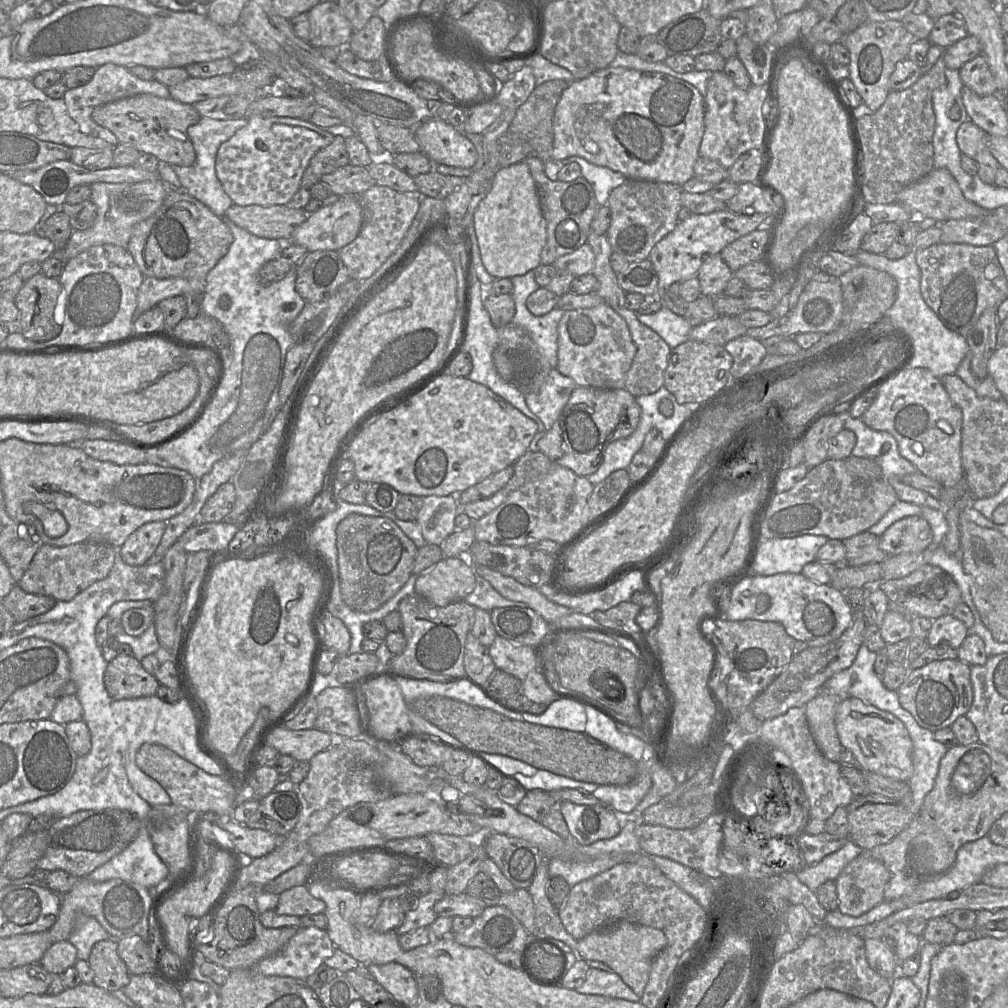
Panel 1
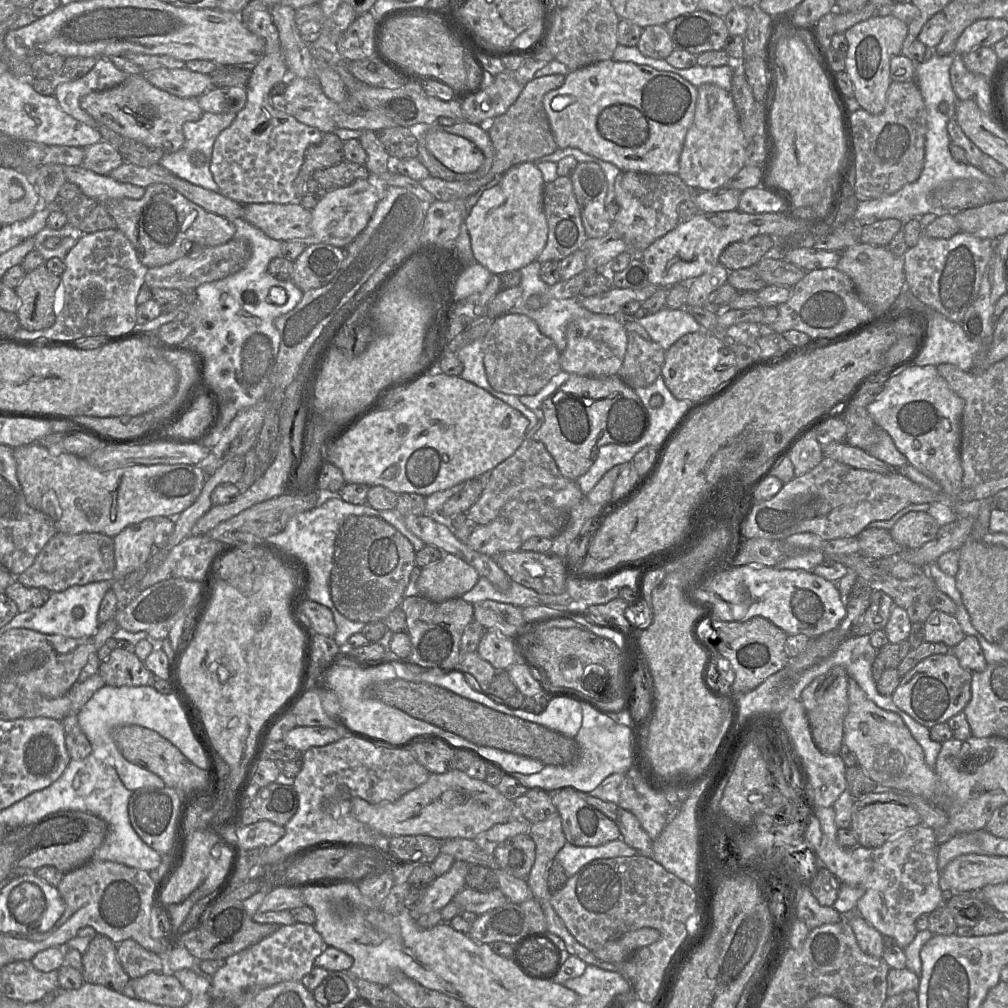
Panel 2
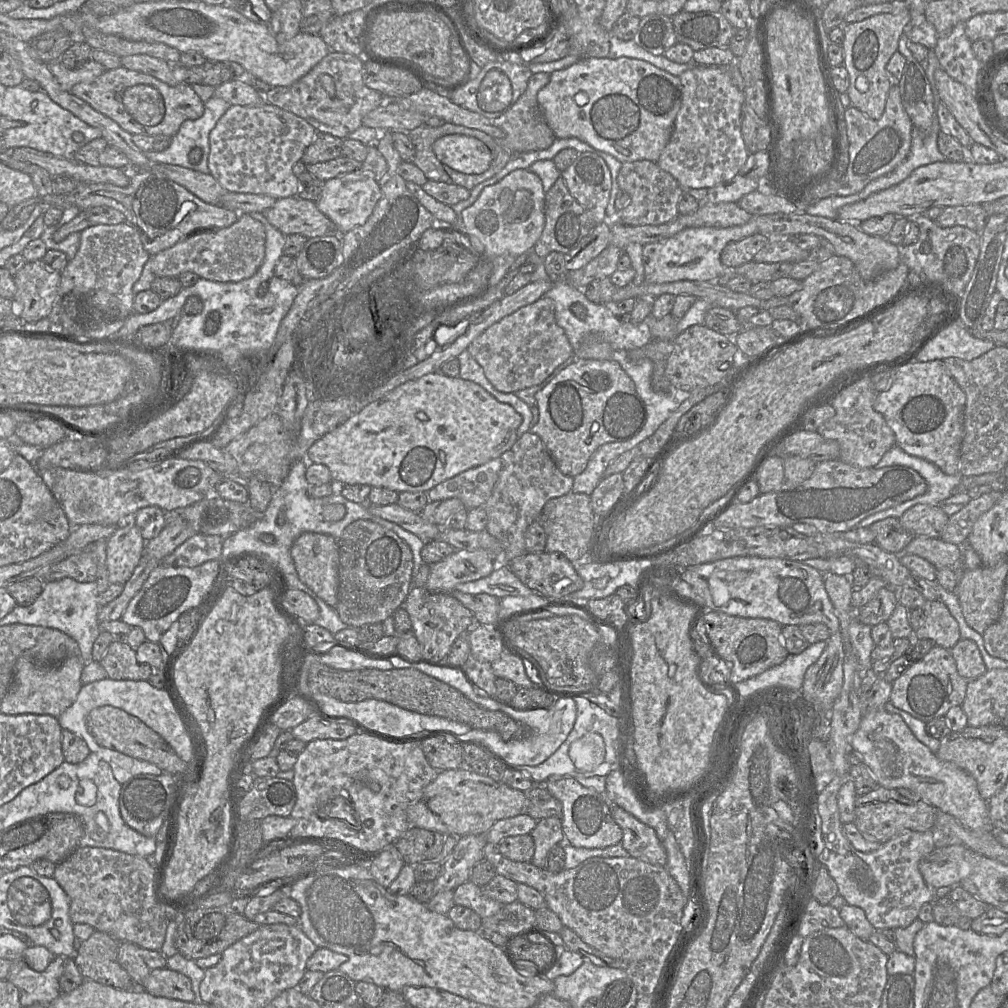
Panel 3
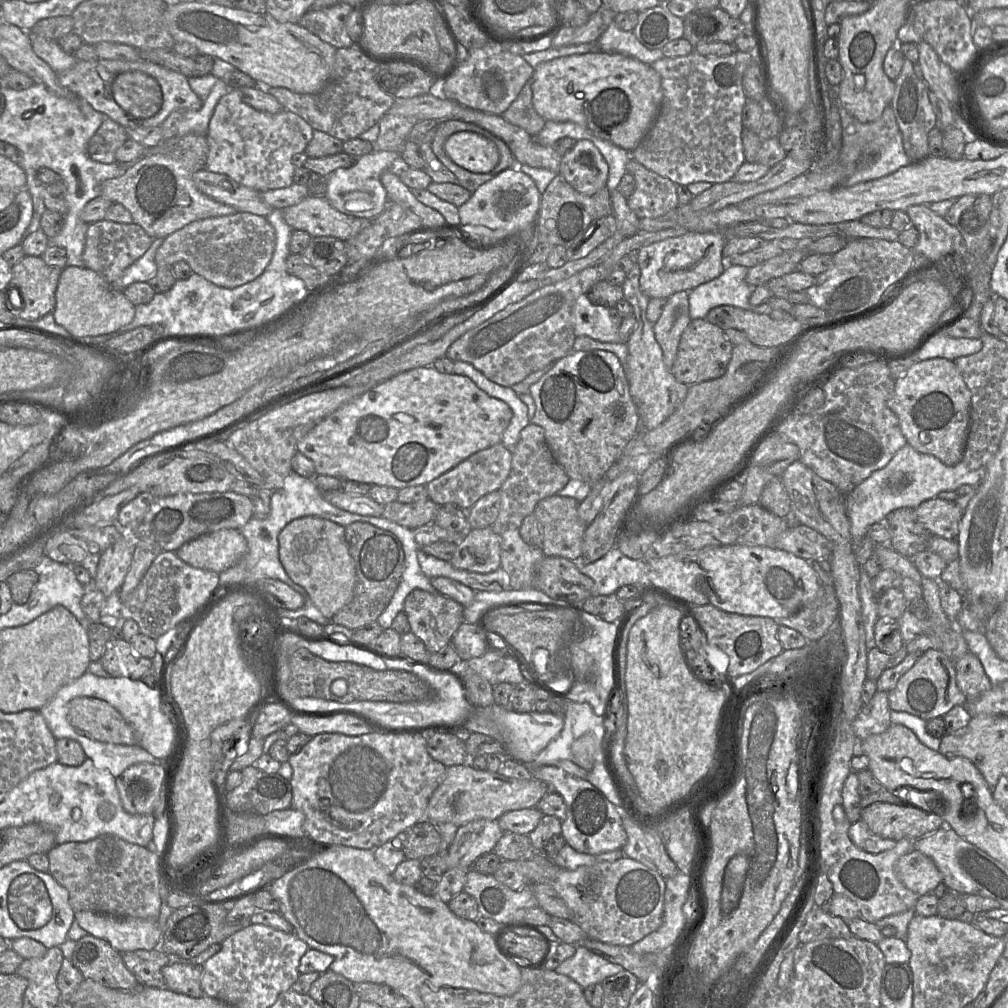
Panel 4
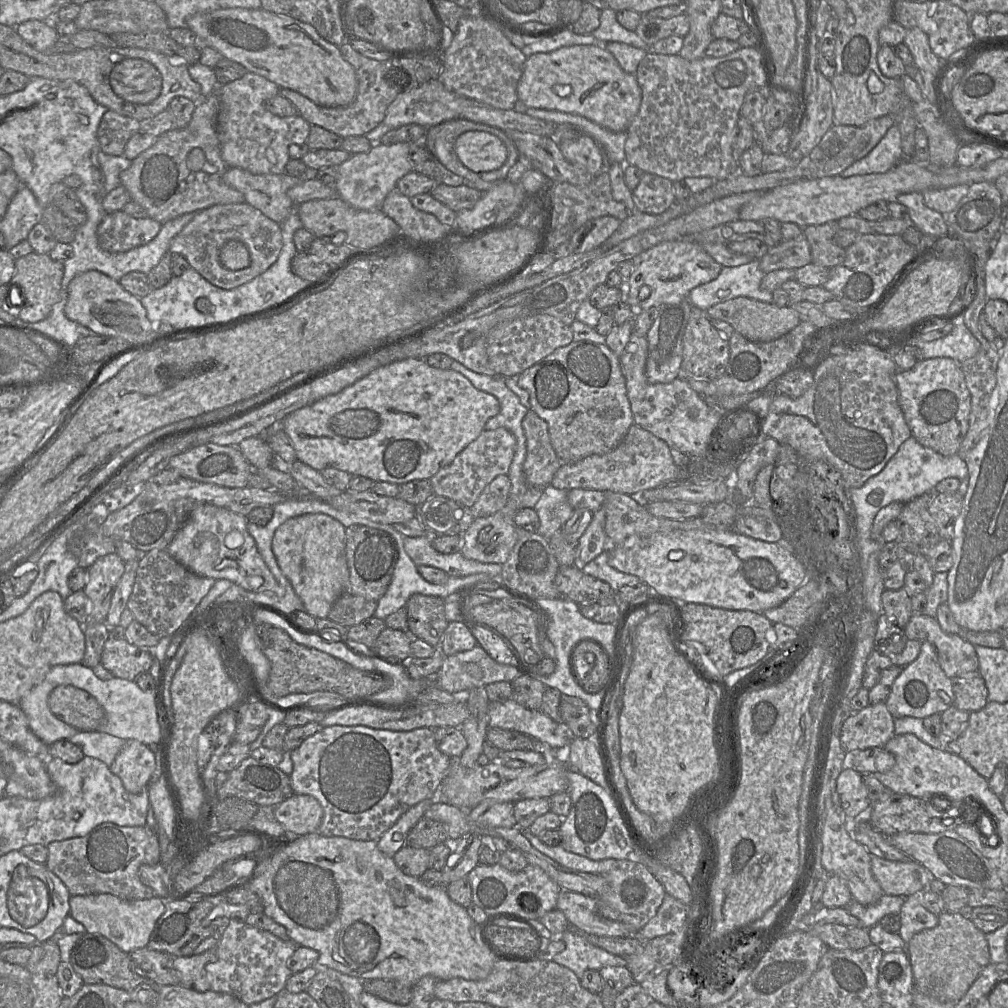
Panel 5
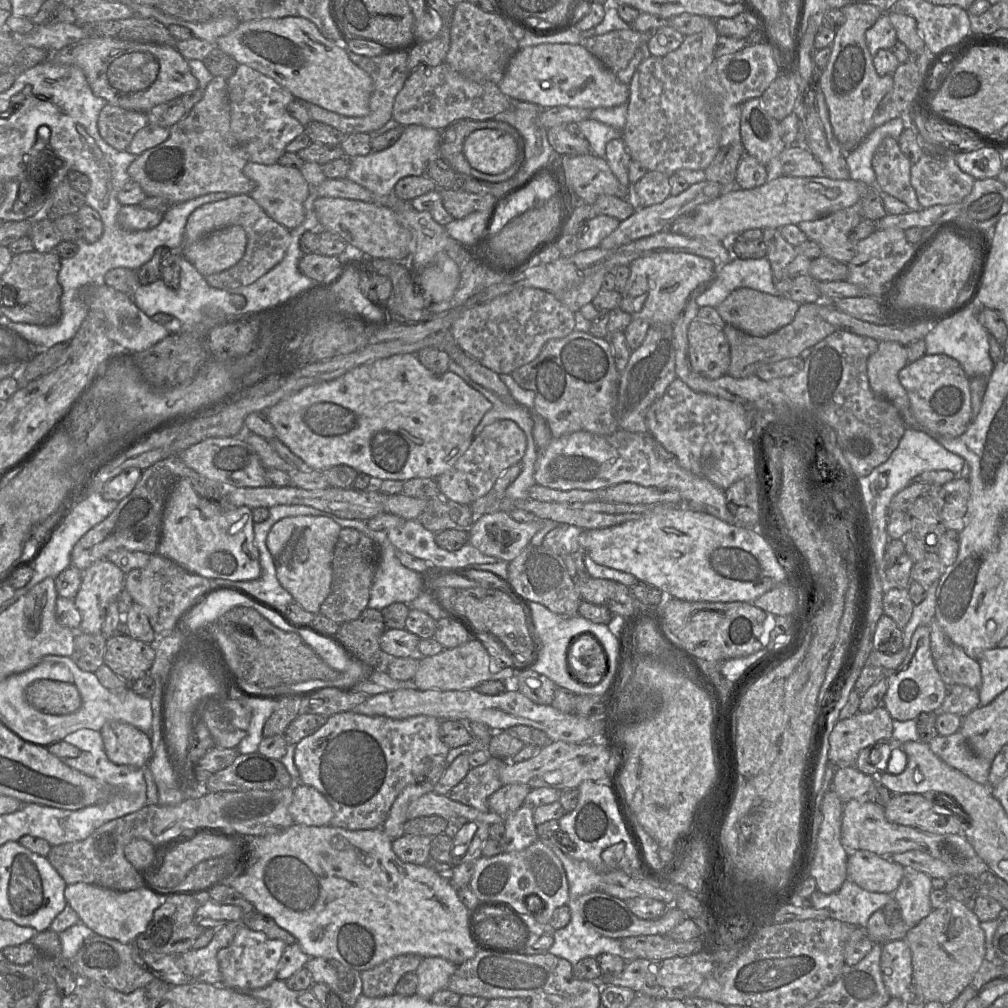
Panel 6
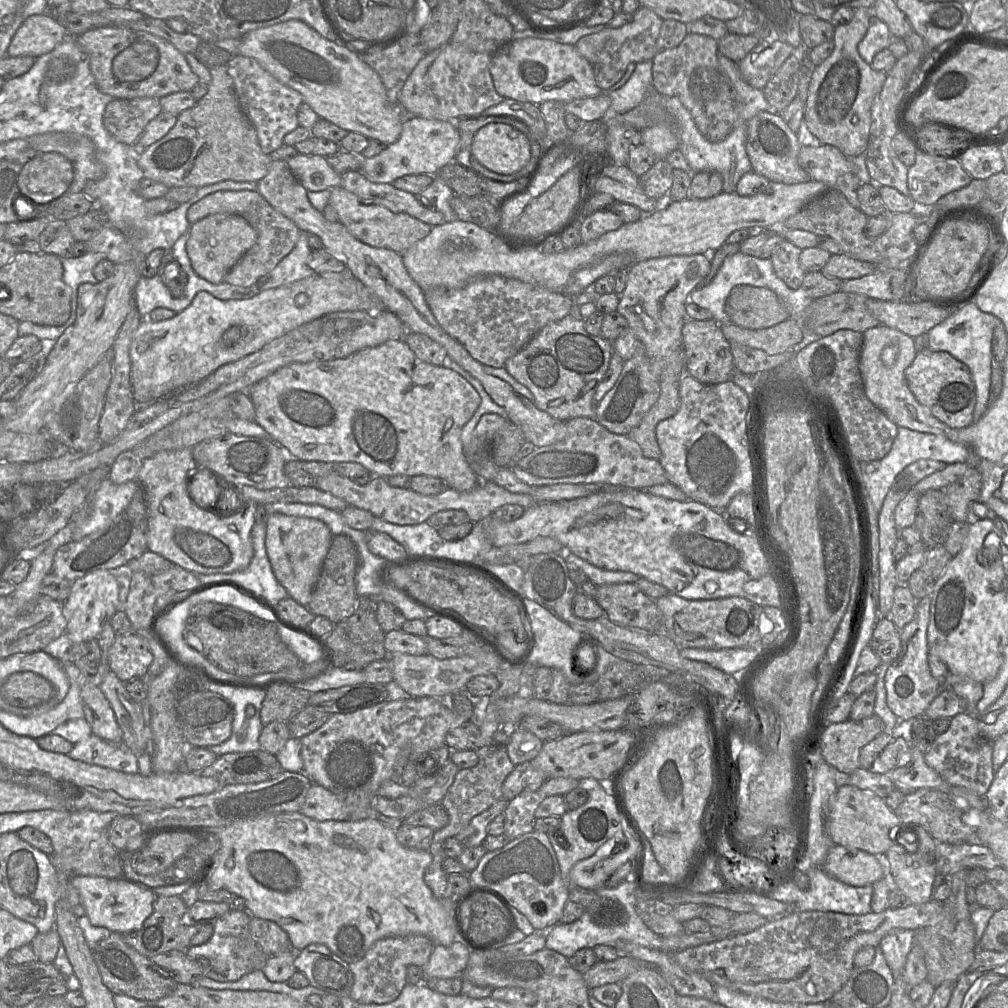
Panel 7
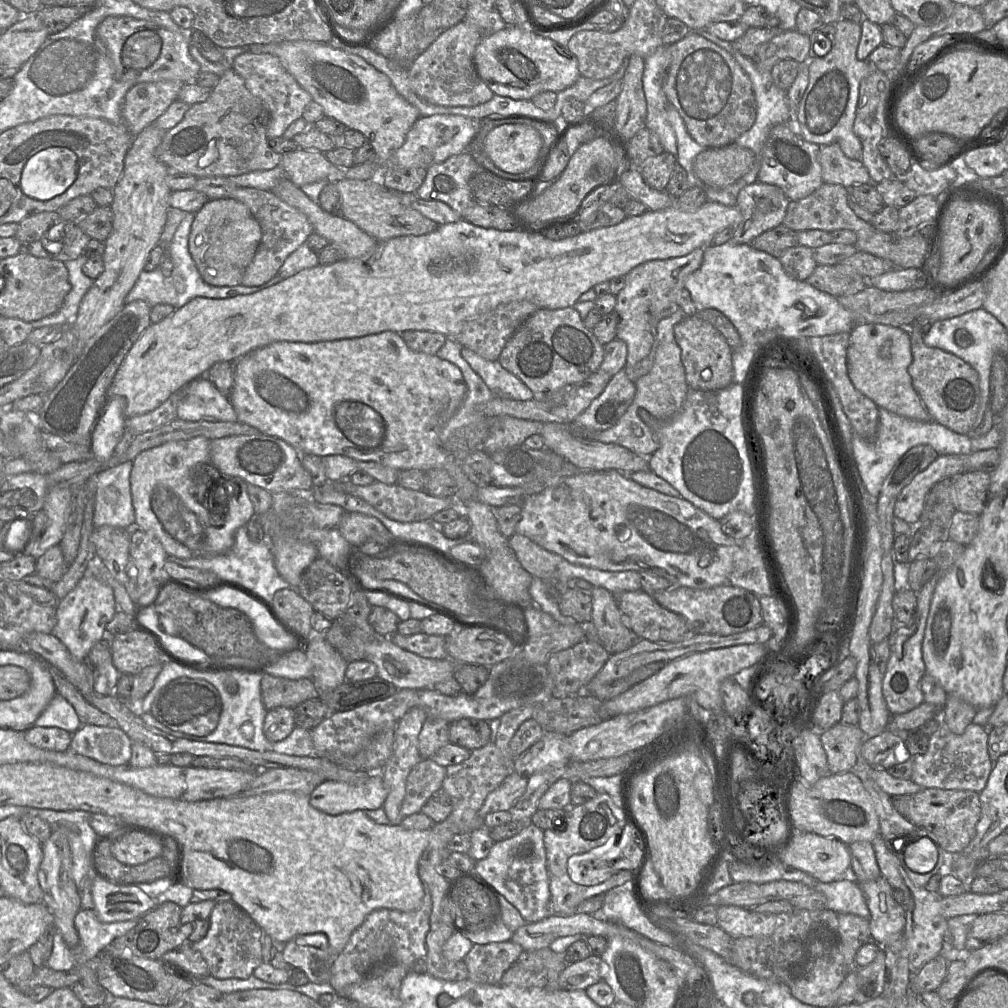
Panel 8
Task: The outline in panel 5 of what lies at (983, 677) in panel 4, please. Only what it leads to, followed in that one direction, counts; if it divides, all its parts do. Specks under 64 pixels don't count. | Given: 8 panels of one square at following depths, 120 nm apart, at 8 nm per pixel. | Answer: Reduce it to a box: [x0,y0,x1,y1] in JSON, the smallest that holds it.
[952,672,988,713]

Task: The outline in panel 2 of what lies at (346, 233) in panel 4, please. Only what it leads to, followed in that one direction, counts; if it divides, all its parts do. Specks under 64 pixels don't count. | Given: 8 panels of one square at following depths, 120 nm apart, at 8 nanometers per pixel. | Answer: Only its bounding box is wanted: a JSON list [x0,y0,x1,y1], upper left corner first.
[242,201,311,240]

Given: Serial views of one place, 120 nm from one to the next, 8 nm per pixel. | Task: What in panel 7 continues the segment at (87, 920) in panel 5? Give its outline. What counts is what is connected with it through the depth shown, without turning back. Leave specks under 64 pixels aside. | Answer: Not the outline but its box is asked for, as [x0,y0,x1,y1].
[71,876,155,934]

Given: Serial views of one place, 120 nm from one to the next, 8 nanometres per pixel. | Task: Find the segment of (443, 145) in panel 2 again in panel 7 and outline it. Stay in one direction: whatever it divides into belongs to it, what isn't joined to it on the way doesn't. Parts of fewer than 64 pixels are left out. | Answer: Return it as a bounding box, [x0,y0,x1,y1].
[472,124,531,175]

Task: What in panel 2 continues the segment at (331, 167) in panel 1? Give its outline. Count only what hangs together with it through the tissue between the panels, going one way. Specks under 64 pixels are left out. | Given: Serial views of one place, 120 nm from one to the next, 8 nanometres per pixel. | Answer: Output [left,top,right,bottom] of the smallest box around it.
[298,132,343,182]

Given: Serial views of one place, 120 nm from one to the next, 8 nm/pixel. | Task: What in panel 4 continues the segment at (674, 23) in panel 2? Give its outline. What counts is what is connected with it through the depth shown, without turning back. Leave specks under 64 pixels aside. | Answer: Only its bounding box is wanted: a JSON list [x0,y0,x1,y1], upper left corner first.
[683,6,748,47]

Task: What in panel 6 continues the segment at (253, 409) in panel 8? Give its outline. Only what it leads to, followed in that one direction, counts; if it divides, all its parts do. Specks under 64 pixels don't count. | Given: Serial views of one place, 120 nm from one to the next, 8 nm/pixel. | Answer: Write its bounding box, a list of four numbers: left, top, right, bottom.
[266,354,492,482]

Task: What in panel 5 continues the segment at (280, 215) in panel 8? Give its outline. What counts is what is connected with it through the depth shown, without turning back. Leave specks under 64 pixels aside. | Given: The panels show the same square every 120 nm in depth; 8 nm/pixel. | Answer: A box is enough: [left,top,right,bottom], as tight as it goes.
[169,202,282,290]

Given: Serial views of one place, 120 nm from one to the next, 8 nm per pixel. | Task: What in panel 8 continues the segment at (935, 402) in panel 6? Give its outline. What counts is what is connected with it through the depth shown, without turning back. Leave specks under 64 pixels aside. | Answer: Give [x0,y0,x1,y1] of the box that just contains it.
[908,323,980,434]

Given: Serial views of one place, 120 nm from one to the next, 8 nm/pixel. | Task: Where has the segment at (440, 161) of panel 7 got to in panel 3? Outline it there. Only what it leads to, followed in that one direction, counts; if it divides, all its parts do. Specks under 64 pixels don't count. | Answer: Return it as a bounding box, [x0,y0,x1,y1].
[317,168,381,234]

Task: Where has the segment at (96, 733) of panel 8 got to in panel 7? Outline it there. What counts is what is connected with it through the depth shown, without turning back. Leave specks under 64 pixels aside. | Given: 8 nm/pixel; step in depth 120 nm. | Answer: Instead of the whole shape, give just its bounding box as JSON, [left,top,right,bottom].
[68,734,139,774]

